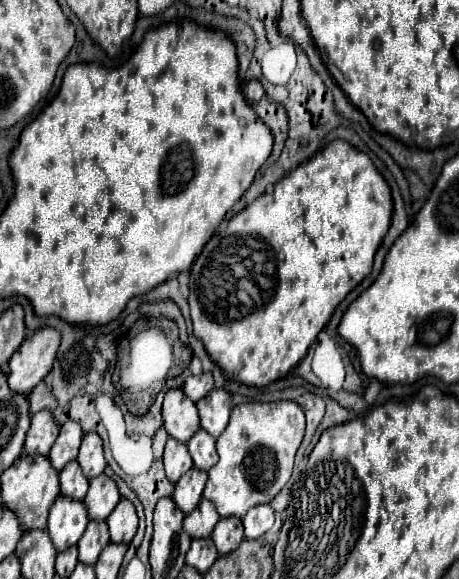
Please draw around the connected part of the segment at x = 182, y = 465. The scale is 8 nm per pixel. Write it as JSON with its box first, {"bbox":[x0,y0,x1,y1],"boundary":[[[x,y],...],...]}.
{"bbox":[163,438,193,484],"boundary":[[[175,438],[167,440],[165,446],[165,454],[163,454],[163,464],[165,464],[165,474],[167,480],[171,480],[173,484],[189,470],[193,468],[193,460],[187,452],[187,446]]]}

